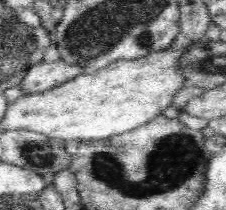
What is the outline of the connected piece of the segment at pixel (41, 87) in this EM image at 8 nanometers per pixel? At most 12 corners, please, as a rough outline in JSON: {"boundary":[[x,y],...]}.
{"boundary":[[43,62],[23,76],[23,96],[43,95],[81,74],[81,69]]}

